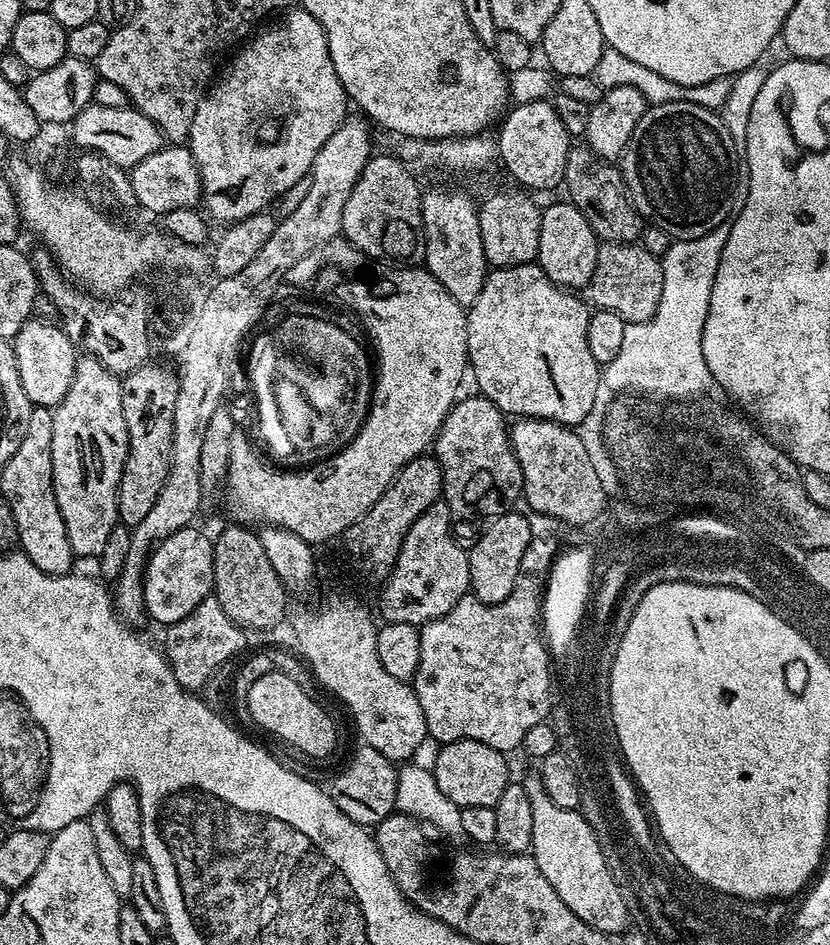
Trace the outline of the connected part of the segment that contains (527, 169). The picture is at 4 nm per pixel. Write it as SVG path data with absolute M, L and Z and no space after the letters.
M531 100L525 104L516 104L503 117L499 128L498 160L520 183L517 185L528 190L552 190L555 184L563 185L570 137L566 126L562 126L562 118L558 118L555 103Z

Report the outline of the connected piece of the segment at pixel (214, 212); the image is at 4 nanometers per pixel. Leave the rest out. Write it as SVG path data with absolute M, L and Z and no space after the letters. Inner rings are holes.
M303 7L294 8L285 11L277 24L269 23L265 32L257 31L227 61L228 69L226 64L194 114L190 147L200 170L202 204L213 221L235 222L265 211L271 200L311 173L318 150L349 115L348 93L334 70L323 26Z

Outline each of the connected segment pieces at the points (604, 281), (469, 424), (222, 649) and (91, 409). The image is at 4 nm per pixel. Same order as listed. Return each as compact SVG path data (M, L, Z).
M604 242L597 247L596 265L590 293L599 307L610 308L625 322L646 322L658 310L662 298L664 266L661 257L650 254L639 243L613 244Z
M475 394L457 399L448 417L442 422L434 441L434 455L444 471L443 499L449 509L457 517L488 516L495 518L513 507L516 499L522 496L524 490L524 475L516 457L516 449L512 447L512 437L509 425L504 425L505 413L496 403L483 394Z
M212 594L194 606L190 614L167 625L165 632L168 633L164 636L163 647L166 649L168 664L174 670L178 682L189 690L203 689L216 667L231 661L235 652L243 650L246 636L245 629L229 616Z
M91 354L77 355L74 374L66 394L60 403L52 408L54 418L54 438L52 439L52 481L54 482L54 494L62 514L62 522L66 522L66 538L70 538L70 546L77 557L92 556L99 557L106 546L106 538L110 538L110 530L118 526L118 505L116 495L120 493L120 479L124 473L124 459L128 456L128 431L126 430L126 418L122 414L122 390L120 389L121 377L115 372L111 372L104 363Z

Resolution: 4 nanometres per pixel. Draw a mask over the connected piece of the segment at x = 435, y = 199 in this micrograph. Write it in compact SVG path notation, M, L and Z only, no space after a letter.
M432 188L423 193L420 209L424 215L424 242L422 245L422 260L427 271L442 282L442 286L465 306L471 306L478 298L484 285L484 278L490 271L490 265L482 250L482 230L480 229L480 214L477 201L472 201L464 192L451 192L448 188Z

